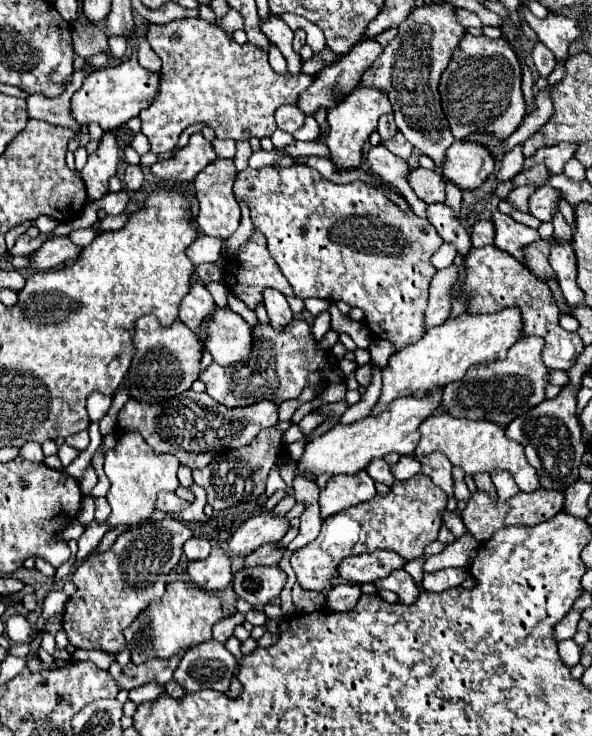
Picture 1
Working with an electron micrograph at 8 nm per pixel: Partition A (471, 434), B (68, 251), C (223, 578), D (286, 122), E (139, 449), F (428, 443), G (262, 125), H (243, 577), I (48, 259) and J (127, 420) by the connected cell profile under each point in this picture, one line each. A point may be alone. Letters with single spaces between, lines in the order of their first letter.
A F
B I
C
D
E
G
H
J

